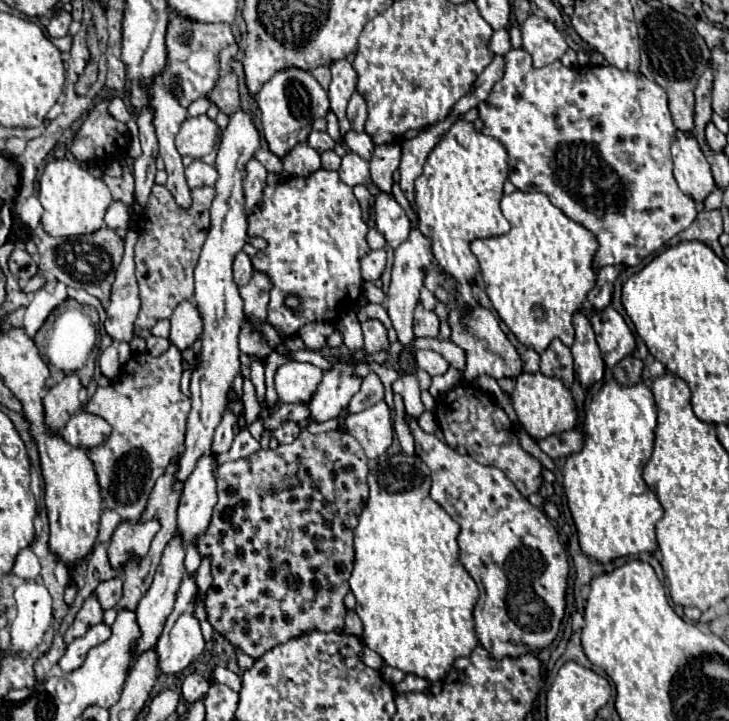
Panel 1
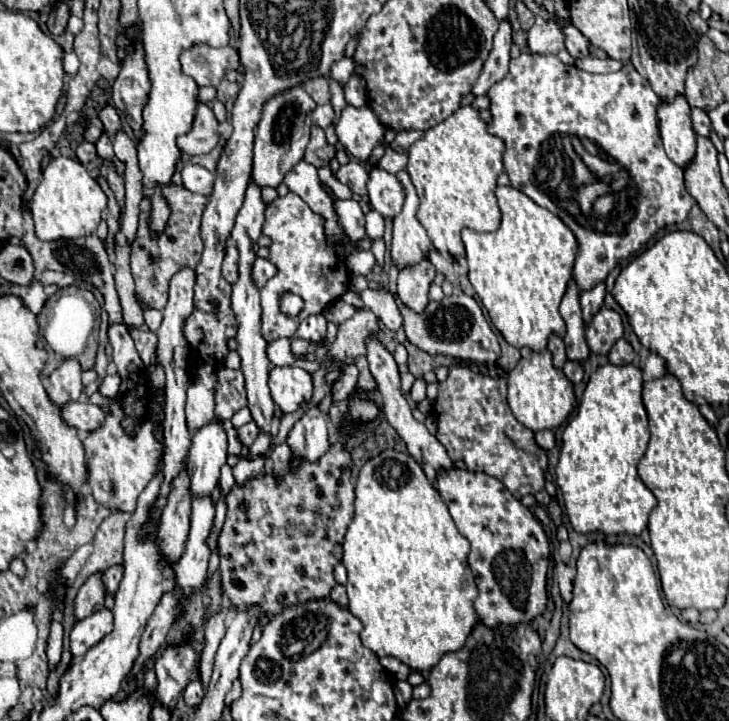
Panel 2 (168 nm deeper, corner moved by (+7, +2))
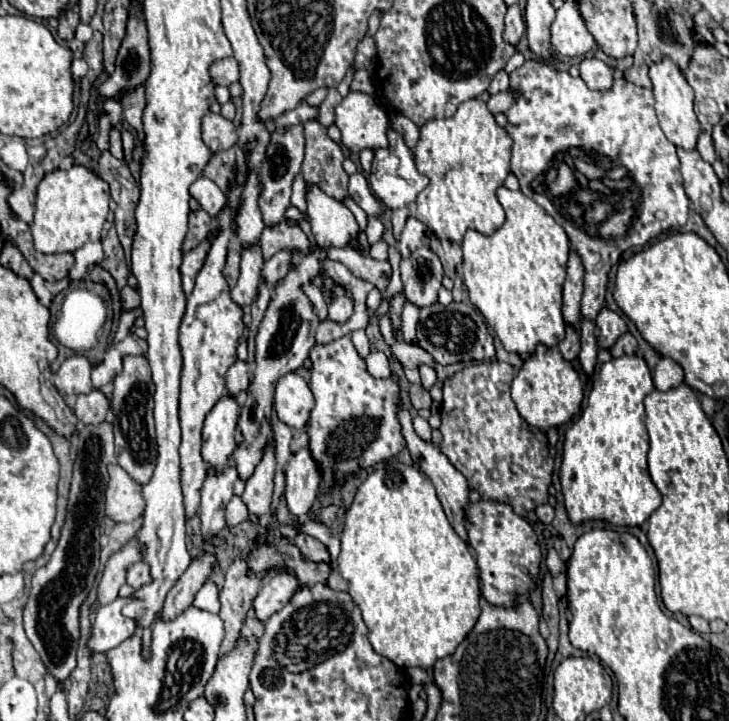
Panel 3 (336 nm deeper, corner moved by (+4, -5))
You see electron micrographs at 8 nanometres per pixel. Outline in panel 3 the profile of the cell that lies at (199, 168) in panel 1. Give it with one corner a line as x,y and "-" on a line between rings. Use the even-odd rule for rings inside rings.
199,177
191,185
191,197
201,203
201,207
209,213
211,219
215,219
227,207
227,195
207,177

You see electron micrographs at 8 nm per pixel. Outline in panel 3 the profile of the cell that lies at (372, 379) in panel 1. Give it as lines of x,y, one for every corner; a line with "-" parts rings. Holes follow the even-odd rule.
357,329
351,333
351,341
355,345
355,349
361,353
361,357
367,357
369,351
371,351
371,343
369,343
369,337
365,333
365,329

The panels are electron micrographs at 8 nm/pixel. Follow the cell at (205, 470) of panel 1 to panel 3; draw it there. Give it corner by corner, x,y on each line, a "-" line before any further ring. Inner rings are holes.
233,395
221,397
209,411
203,427
203,457
207,465
227,469
227,457
235,449
233,433
239,419
239,405

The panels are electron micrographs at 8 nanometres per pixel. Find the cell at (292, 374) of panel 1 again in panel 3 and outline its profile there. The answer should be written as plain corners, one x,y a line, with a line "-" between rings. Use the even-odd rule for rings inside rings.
287,373
277,381
275,387
275,411
279,421
289,427
301,429
309,421
313,409
313,393
303,377
297,373

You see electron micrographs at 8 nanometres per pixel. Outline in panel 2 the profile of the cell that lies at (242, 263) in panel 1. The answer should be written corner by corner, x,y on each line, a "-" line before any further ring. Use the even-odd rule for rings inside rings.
232,242
226,246
226,256
224,256
224,264
222,264
222,276
230,284
234,284
238,280
238,248

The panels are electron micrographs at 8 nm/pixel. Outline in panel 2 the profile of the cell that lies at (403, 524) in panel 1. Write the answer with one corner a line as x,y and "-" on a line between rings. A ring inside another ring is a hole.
390,448
362,466
356,482
354,508
354,520
344,538
342,564
348,570
348,608
364,624
360,632
362,644
376,656
392,656
416,672
426,672
444,654
460,650
478,622
472,606
478,588
466,562
470,542
456,530
446,504
420,464
410,454

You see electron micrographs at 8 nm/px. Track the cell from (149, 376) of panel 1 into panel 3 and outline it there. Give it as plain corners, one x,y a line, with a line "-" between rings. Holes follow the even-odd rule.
109,465
109,485
107,497
107,517
117,523
131,523
145,511
145,501
141,497
141,485
137,485
119,465

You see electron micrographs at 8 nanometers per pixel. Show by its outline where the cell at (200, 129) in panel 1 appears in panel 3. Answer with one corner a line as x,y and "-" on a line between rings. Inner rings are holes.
207,113
203,117
201,133
203,133
205,145
213,153
229,149
229,147
233,147
237,143
237,133
235,133
233,121
225,119
223,115
217,115
217,113

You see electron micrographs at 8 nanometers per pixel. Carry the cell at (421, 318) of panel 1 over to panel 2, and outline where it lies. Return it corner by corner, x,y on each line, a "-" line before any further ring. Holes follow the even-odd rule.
422,260
412,268
404,268
398,274
398,296
412,312
422,312
428,304
428,288
436,276
430,260

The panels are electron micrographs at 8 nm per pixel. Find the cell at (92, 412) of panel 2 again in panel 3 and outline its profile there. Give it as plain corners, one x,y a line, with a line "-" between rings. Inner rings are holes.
93,389
89,393
77,395
75,403
75,415
85,423
85,425
99,425
105,421
105,415
109,411
109,399
105,397
103,391

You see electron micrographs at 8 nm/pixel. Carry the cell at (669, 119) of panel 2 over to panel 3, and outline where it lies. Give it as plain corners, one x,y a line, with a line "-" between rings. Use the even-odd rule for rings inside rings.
665,57
649,67
649,79
653,83
655,109
657,109
657,117
659,117
663,133
669,137
673,145
683,147
683,149
695,149
697,137
701,133
701,125
693,111
693,89
689,89
685,75
679,71
679,67
669,57

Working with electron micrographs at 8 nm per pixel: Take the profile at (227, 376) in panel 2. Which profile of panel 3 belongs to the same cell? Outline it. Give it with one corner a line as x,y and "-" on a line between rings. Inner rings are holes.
235,361
229,371
227,371
227,391
233,395
239,395
241,391
245,391
249,387
249,379
251,379
251,367
247,361

